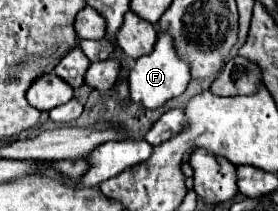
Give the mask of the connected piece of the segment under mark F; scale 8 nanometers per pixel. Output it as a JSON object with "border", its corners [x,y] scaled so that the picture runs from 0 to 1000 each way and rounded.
{"border":[[[576,147],[568,194],[554,213],[554,242],[525,270],[504,270],[475,336],[460,346],[460,412],[468,412],[468,460],[482,488],[504,488],[525,517],[561,517],[583,507],[604,469],[626,469],[655,450],[683,393],[683,308],[633,251],[626,185]]]}

